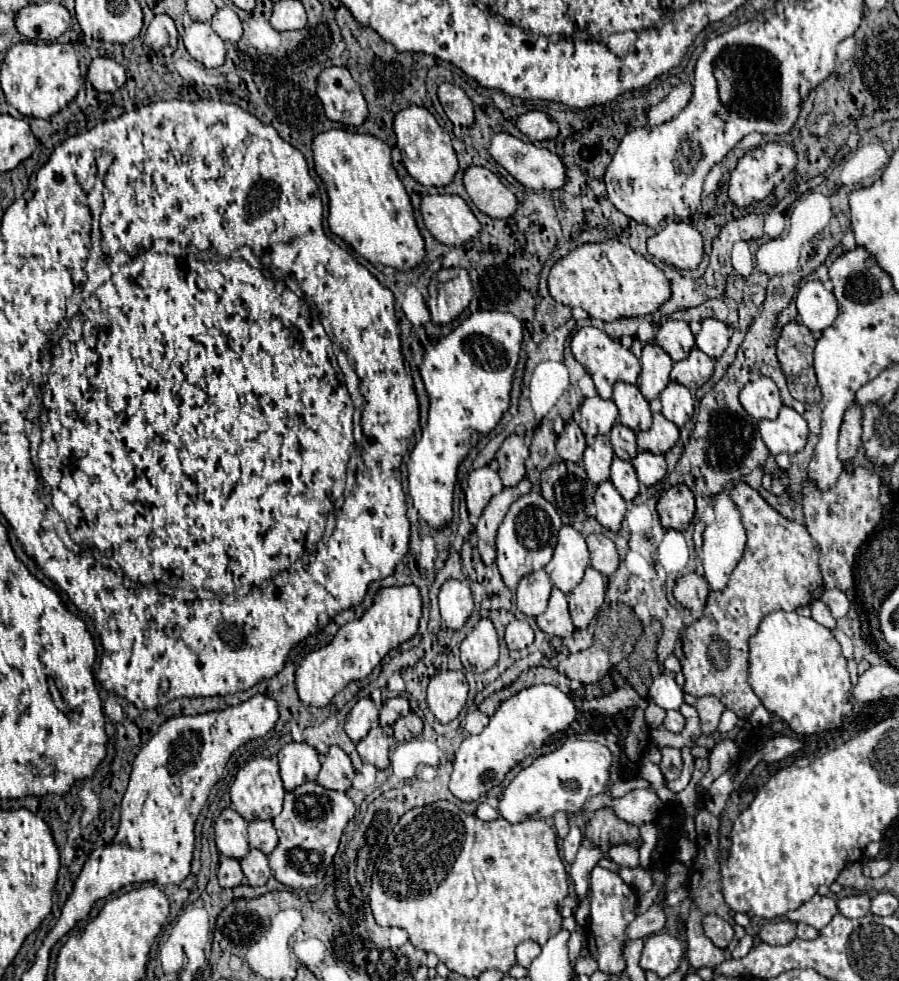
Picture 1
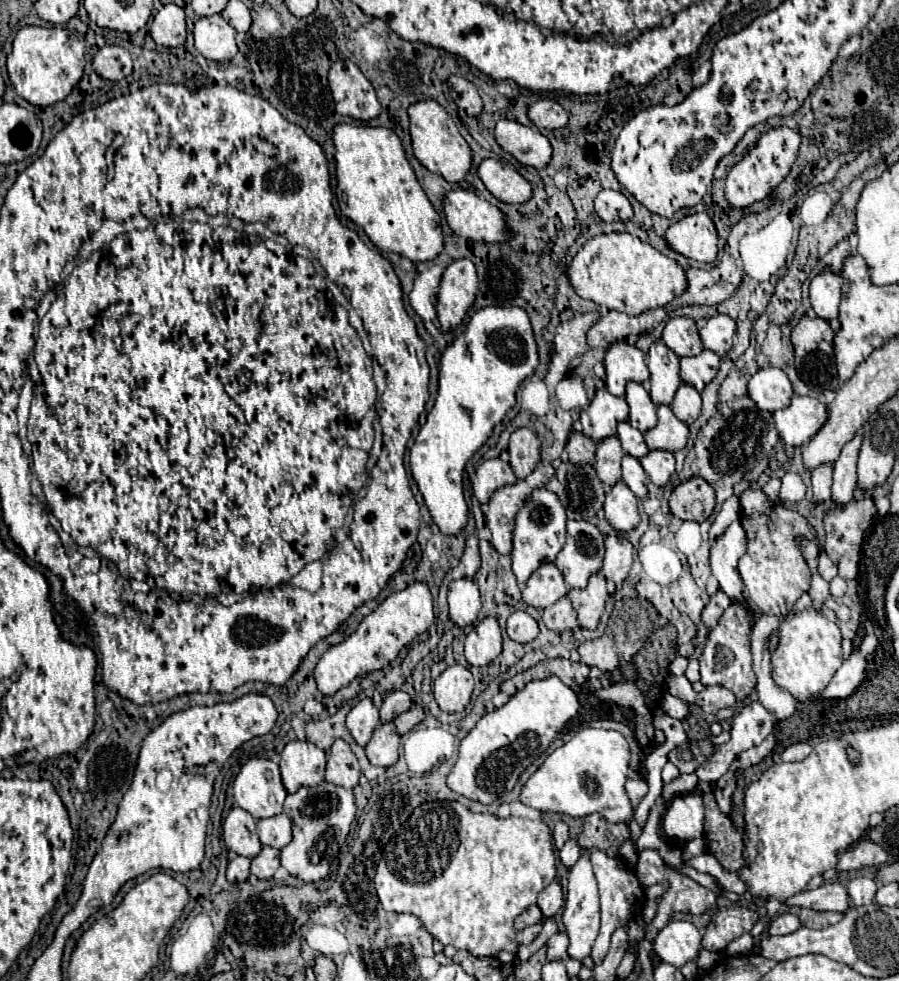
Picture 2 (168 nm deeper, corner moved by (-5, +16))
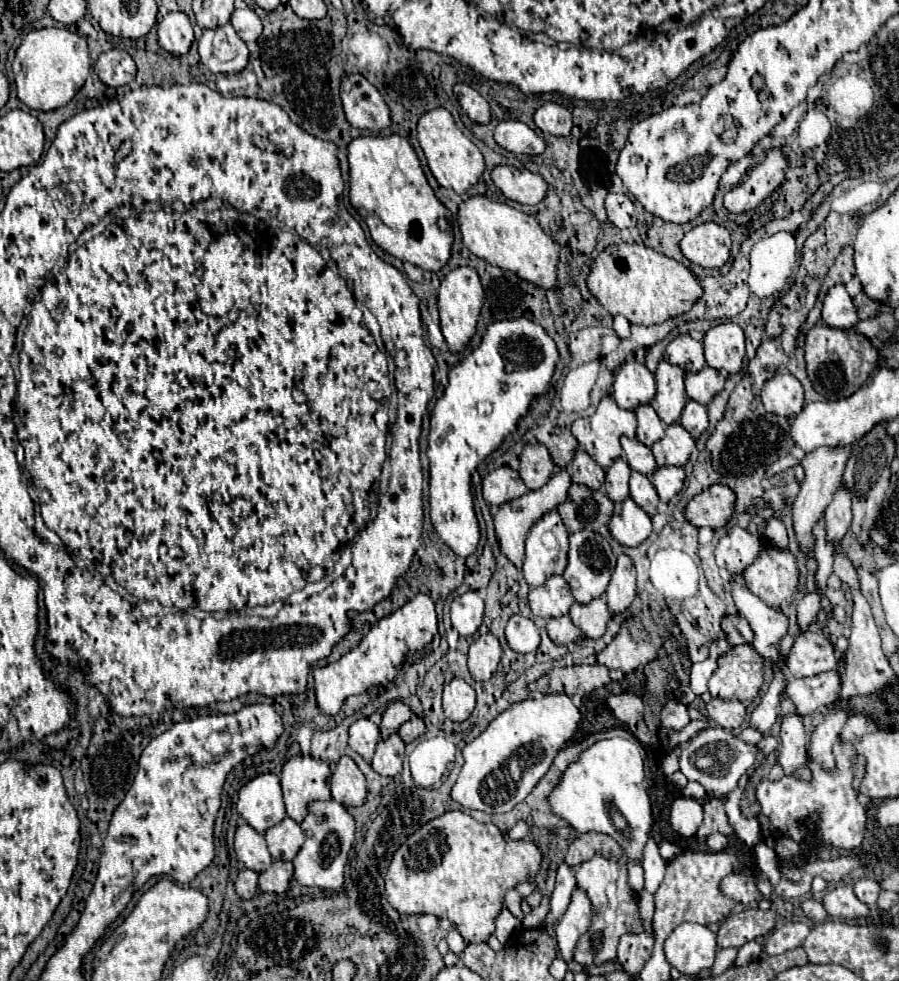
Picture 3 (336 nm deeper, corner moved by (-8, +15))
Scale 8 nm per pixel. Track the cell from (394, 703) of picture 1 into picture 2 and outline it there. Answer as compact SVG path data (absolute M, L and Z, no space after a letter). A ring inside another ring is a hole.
M402 690L390 692L390 694L384 698L384 702L382 702L382 708L380 708L380 722L384 724L384 722L394 720L394 718L400 716L402 712L410 710L410 706L412 706L412 700L410 700L410 696L408 696L406 692L402 692Z

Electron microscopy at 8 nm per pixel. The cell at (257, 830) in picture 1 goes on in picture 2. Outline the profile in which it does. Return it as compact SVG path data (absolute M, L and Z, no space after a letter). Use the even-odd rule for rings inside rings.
M284 808L278 816L258 820L258 836L264 846L272 846L278 850L284 848L292 840L292 820L289 817L289 810Z

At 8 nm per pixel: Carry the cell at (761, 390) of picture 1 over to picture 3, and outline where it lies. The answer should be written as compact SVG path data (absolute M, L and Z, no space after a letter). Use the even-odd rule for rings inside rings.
M777 373L765 381L763 407L779 417L795 417L803 409L803 385L791 373Z

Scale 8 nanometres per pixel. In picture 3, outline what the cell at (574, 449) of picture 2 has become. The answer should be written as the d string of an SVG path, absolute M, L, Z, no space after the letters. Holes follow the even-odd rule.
M579 447L571 461L571 479L575 483L589 485L591 489L599 489L605 479L605 471L597 465L597 461L593 461L589 453L585 453L585 449Z

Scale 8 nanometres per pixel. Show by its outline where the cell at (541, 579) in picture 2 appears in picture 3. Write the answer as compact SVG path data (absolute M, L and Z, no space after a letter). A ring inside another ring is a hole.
M553 575L543 585L529 591L529 607L539 617L565 615L571 603L573 603L571 589L561 575Z

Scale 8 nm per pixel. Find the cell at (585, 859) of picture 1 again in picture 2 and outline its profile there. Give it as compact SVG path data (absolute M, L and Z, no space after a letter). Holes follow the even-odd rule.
M586 850L582 852L580 860L576 862L576 866L568 874L568 892L566 892L566 902L564 902L564 910L562 910L562 924L564 924L564 930L566 930L568 940L570 940L568 956L582 962L586 956L590 956L592 944L594 944L594 940L598 936L598 928L600 928L598 886L596 886L592 864L588 860L588 852Z

